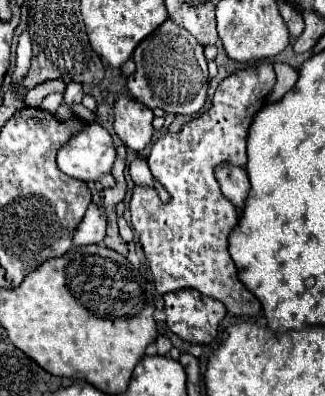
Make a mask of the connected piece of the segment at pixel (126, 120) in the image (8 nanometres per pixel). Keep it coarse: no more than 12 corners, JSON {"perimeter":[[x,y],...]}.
{"perimeter":[[116,96],[114,132],[126,148],[146,150],[154,112]]}

